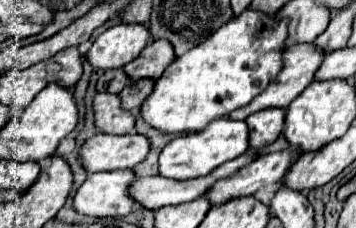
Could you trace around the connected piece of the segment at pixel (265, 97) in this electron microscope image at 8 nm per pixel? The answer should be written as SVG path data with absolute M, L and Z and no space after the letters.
M296 43L296 45L290 45L286 49L286 67L282 69L282 73L254 101L250 101L250 105L238 109L238 113L230 113L230 117L234 117L234 119L246 119L250 113L256 113L260 109L288 107L292 103L292 99L296 99L314 81L314 75L316 75L318 67L322 65L322 61L324 61L326 55L328 53L322 47L314 45L314 43Z

